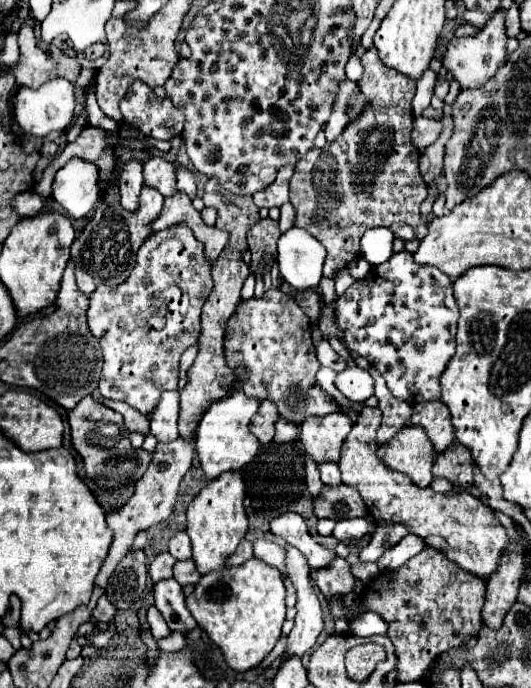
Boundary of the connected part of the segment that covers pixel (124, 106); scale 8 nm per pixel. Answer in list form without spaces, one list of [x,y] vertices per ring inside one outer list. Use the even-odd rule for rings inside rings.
[[[135,80],[119,108],[125,124],[137,128],[143,136],[157,140],[173,140],[183,132],[185,116],[171,104],[169,98],[157,98],[155,92],[141,80]]]

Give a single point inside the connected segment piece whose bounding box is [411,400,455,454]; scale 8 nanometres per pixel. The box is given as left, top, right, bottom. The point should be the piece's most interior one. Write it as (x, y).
(433, 417)

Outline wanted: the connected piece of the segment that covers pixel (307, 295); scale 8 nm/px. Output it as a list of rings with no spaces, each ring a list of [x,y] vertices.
[[[315,290],[313,292],[299,292],[295,296],[295,300],[303,308],[303,312],[311,318],[311,322],[317,322],[319,312],[321,312],[321,298],[319,298],[319,294]]]

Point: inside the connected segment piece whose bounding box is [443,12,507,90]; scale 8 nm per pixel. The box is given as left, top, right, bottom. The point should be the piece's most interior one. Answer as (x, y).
(480, 56)

